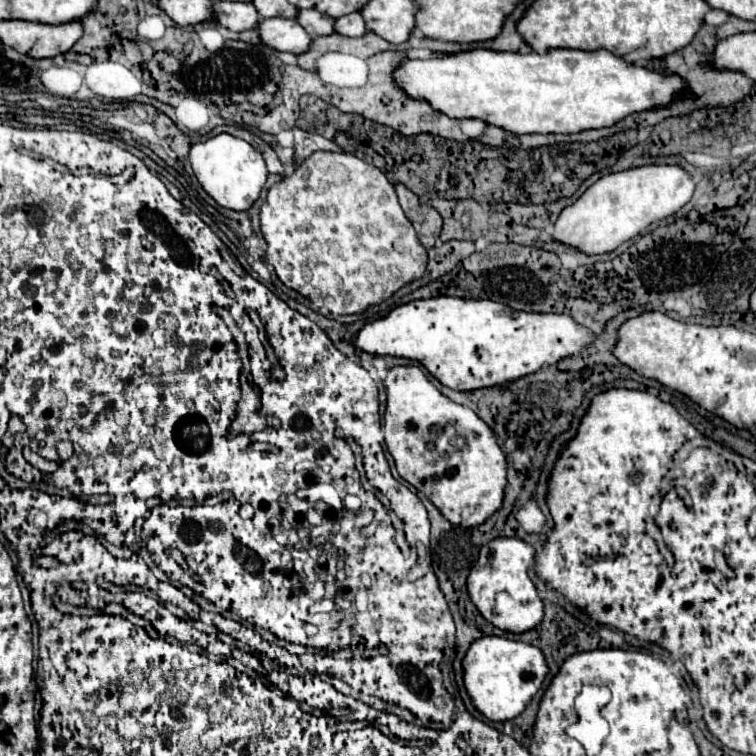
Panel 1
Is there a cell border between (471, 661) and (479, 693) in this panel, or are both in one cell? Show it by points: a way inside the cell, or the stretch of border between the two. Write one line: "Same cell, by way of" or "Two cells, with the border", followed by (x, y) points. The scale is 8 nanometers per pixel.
Same cell, by way of (472, 677)

